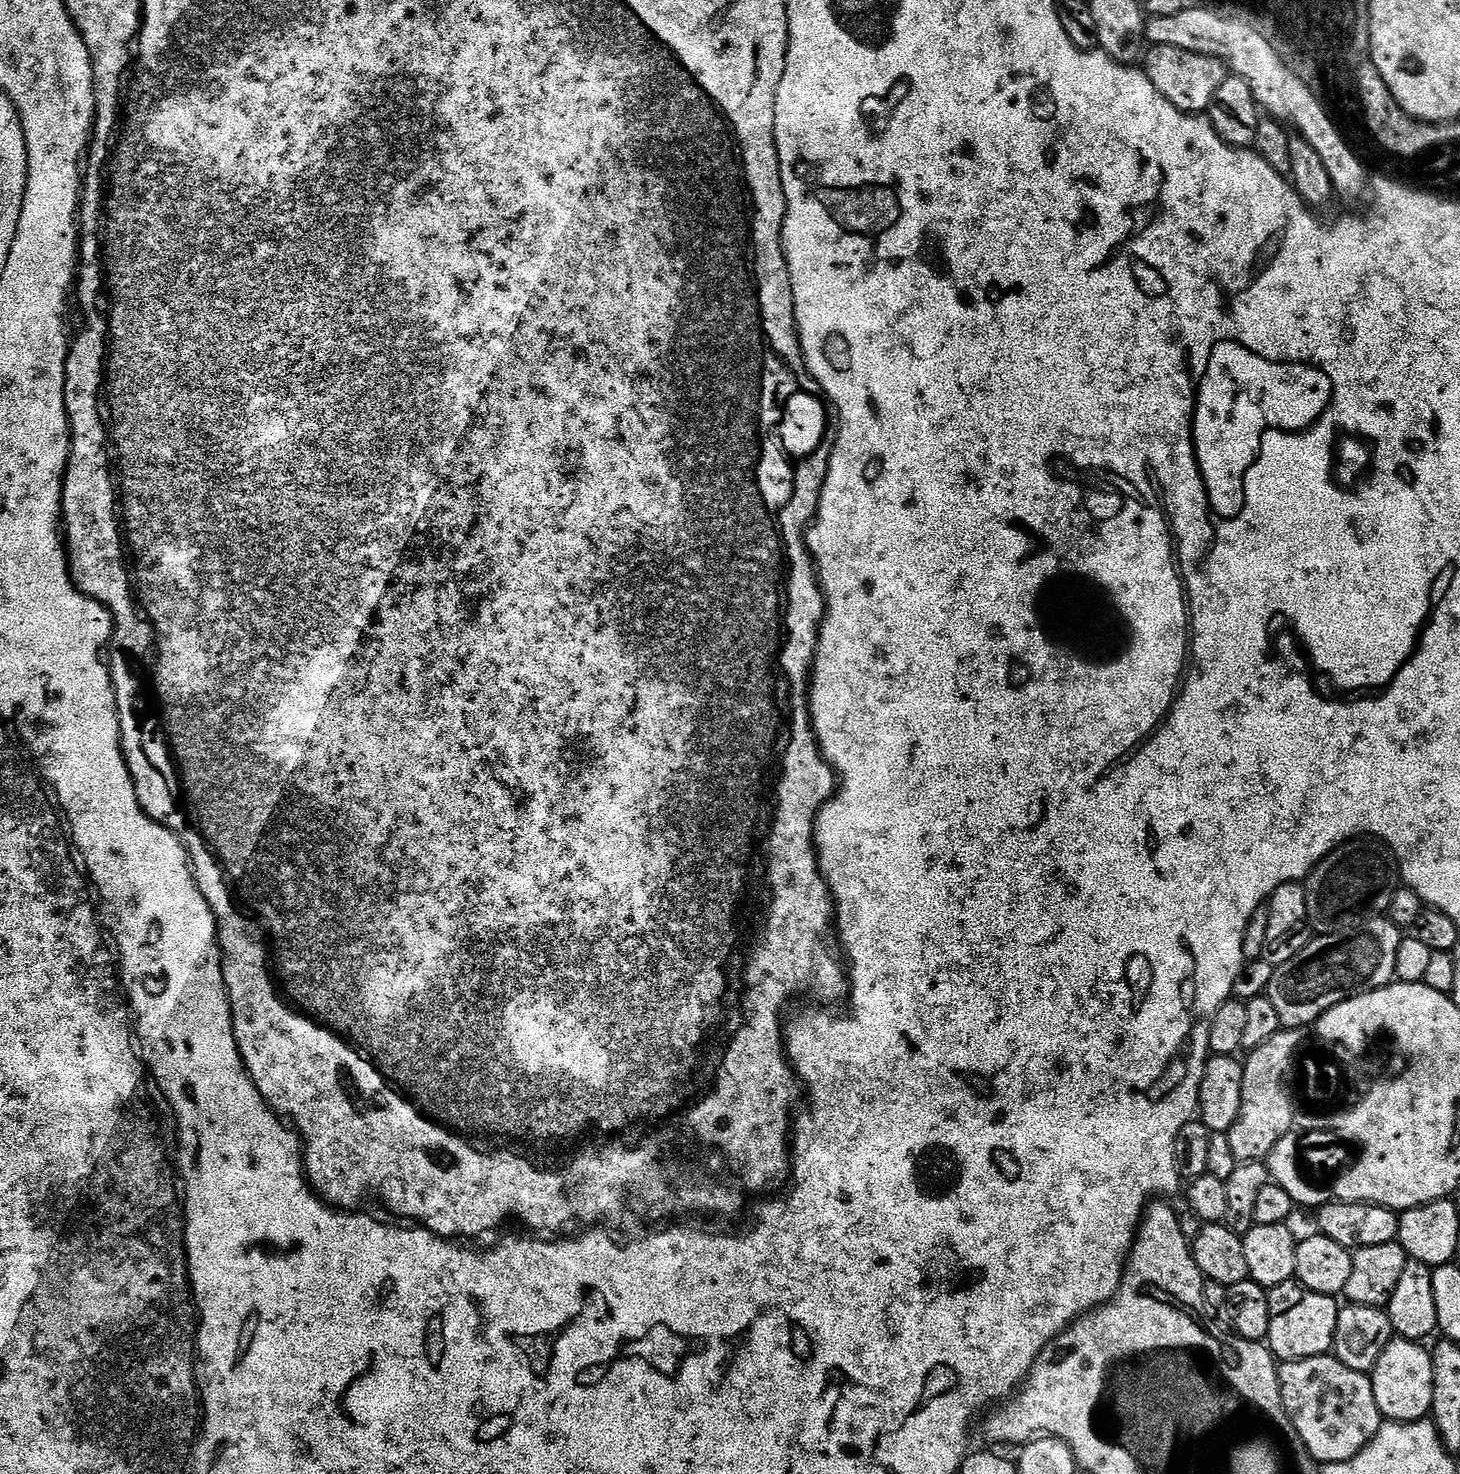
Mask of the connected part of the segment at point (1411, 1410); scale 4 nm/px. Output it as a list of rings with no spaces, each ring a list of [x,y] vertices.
[[[1393,1338],[1382,1350],[1382,1358],[1372,1367],[1371,1377],[1374,1386],[1374,1402],[1378,1402],[1378,1410],[1385,1421],[1398,1424],[1412,1424],[1416,1420],[1425,1419],[1431,1413],[1434,1402],[1434,1366],[1431,1351],[1423,1343],[1414,1340]]]

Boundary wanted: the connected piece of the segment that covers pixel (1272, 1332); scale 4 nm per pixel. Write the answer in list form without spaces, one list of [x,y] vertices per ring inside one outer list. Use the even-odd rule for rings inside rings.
[[[1295,1279],[1268,1292],[1269,1332],[1266,1347],[1277,1361],[1326,1356],[1332,1352],[1334,1330],[1338,1326],[1341,1305],[1337,1297],[1318,1294]]]

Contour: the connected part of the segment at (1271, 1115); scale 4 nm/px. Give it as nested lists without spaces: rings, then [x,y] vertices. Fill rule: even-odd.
[[[1284,1028],[1270,1042],[1262,1042],[1258,1050],[1247,1053],[1243,1061],[1242,1110],[1238,1110],[1238,1122],[1227,1132],[1237,1164],[1267,1161],[1270,1150],[1278,1146],[1283,1136],[1293,1131],[1297,1105],[1291,1104],[1285,1093],[1286,1080],[1290,1068],[1291,1051],[1299,1043],[1296,1028]]]

